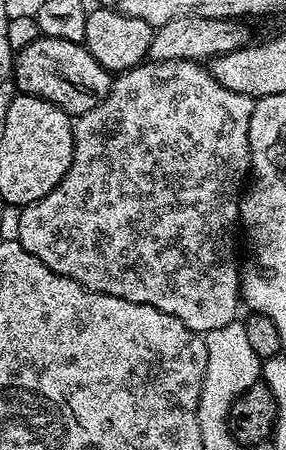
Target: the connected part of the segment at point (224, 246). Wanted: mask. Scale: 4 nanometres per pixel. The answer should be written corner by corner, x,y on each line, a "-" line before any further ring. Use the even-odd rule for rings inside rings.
148,60
140,64
137,68
127,68
125,72
119,73
112,81
112,89
110,94
106,94
106,98
102,102
98,102
98,106
94,106
94,110
86,110
86,114
82,114
75,121
72,133
74,134
74,158
70,162
70,170
66,170
66,174
62,178
62,182
58,186
54,186
54,190
50,190
50,194
46,194
46,198
38,198
38,202
26,204
20,208
20,221
18,222
18,240
22,247
30,250
30,254
34,254
34,258
38,258
46,266
50,266
50,270
54,270
58,274
62,274
66,278
70,278
74,282
78,282
84,288
88,288
91,292
101,292
102,294
110,294
114,298
126,298
130,302
138,302
146,306
154,306
158,310
162,310
166,314
170,314
174,318
178,318
178,322
182,322
186,326
190,326
190,330
206,334
210,330
218,330
222,326
233,323
237,319
236,311
242,308
242,297
240,294
240,270
241,261
236,261
236,232
238,236
238,225
240,224
240,198
246,188
246,181
250,176
252,166
252,151
250,150
250,118
252,117
253,97
246,94
238,94
234,90
228,90
226,86
222,86
212,76
211,71
207,67
201,66
199,63
191,60
167,60
166,62
158,62
157,60

